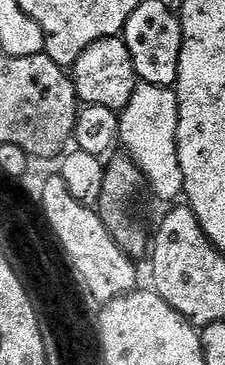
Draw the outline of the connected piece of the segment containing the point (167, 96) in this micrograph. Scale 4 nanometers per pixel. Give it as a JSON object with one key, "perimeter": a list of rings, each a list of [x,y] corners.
{"perimeter":[[[137,84],[134,95],[128,106],[119,114],[119,144],[124,144],[123,152],[131,157],[132,162],[144,173],[144,180],[156,193],[164,193],[167,189],[183,186],[182,167],[178,163],[178,99],[175,88],[167,89],[157,85]]]}

